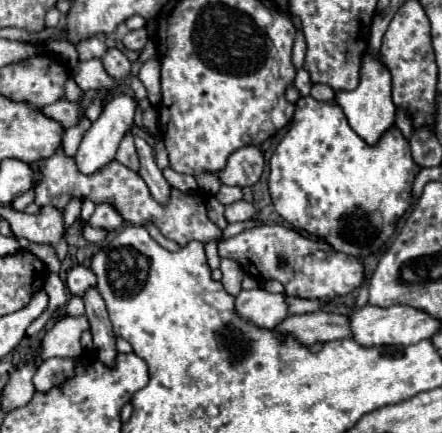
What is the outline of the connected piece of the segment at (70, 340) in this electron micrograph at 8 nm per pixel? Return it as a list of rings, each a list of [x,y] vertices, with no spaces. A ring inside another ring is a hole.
[[[85,316],[61,318],[51,330],[47,330],[37,364],[41,364],[45,358],[53,358],[53,356],[61,356],[61,358],[79,356],[81,332],[85,332],[89,328],[91,326],[89,326],[89,320]]]

